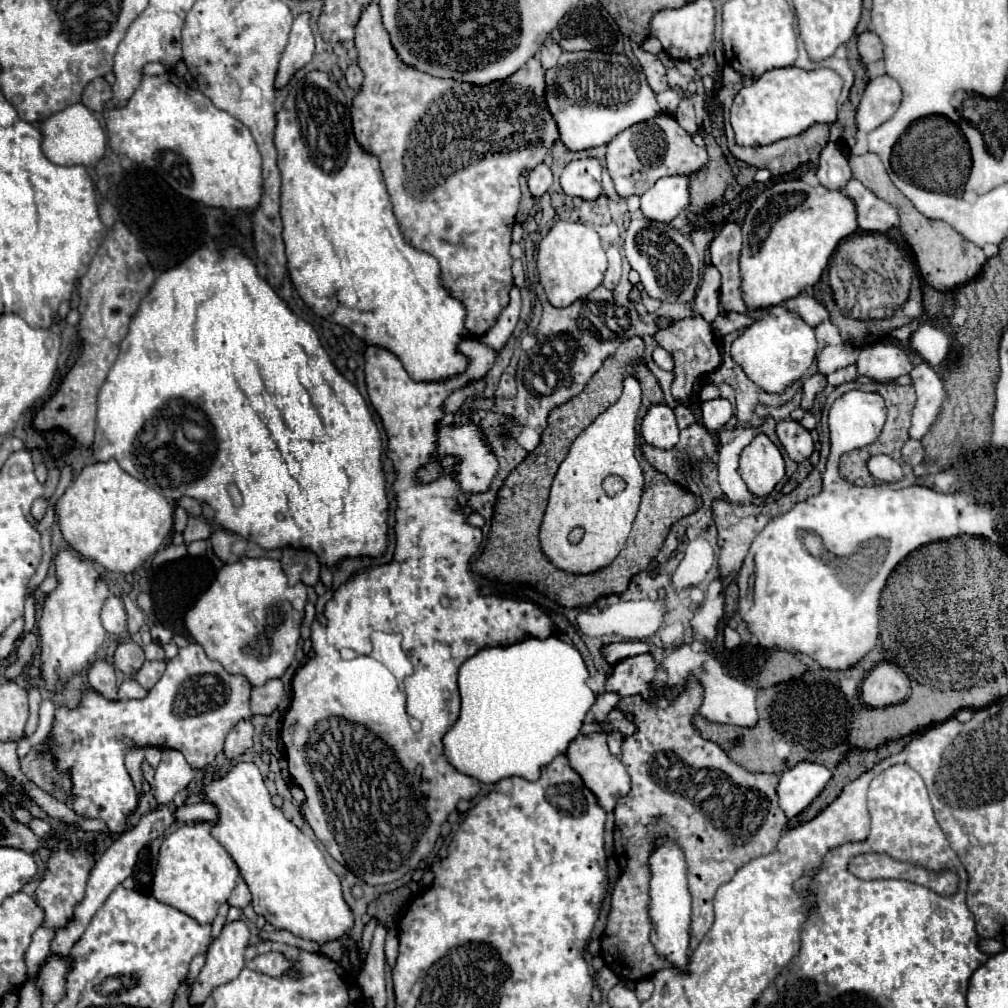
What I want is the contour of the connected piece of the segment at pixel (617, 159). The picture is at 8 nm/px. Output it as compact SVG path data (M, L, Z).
M658 114L656 118L630 126L612 138L606 148L606 168L620 198L628 198L632 194L642 196L658 178L674 174L690 176L708 162L706 148L696 146L692 136L676 122L674 116L668 114Z

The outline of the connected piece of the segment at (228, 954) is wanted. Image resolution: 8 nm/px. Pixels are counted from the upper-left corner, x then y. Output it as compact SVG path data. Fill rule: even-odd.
M242 920L224 926L222 934L210 946L206 954L206 964L192 986L192 1006L202 1006L216 986L226 984L240 974L240 970L244 968L244 950L248 946L248 938L248 926Z

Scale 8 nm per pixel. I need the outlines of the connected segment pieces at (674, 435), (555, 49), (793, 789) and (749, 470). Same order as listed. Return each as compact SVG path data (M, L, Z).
M656 404L648 410L648 414L642 420L640 430L642 430L646 444L662 448L662 450L674 448L680 438L680 430L676 426L676 416L674 416L672 408L660 406L660 404Z
M548 38L548 42L544 42L540 54L542 54L542 66L548 70L548 68L556 66L562 50L560 50L560 46L556 46L556 42L552 42L552 38Z
M798 762L794 768L780 774L778 806L788 818L798 816L826 786L832 772L822 764Z
M758 434L742 450L738 472L754 496L768 496L784 478L784 458L768 436Z

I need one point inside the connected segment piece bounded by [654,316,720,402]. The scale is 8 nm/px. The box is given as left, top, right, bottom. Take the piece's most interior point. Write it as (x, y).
(691, 342)

